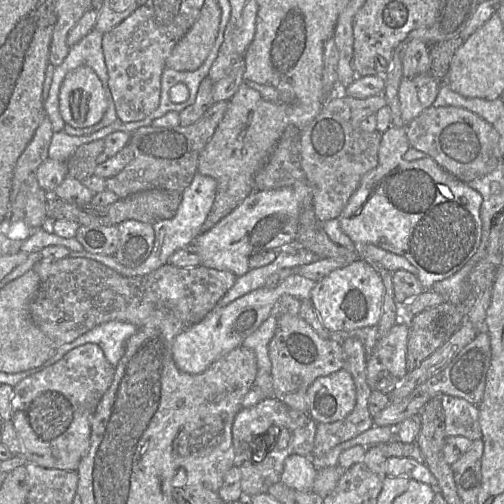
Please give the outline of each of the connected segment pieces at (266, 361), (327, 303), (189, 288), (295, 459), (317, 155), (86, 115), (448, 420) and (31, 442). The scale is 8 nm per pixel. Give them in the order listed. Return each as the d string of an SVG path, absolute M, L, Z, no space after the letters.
M276 309L253 333L247 336L241 345L254 352L257 361L257 371L270 373L271 361L268 345L274 336L277 326L278 309Z
M359 258L344 267L333 270L311 290L310 302L318 313L324 328L335 334L358 328L376 326L382 312L384 287L376 269Z
M71 257L56 260L41 259L32 270L38 274L40 285L31 302L31 319L54 349L71 343L95 326L109 321L128 322L140 328L157 309L169 309L176 319L186 323L186 327L188 327L212 311L237 279L237 276L226 270L202 265L182 268L167 263L147 275L124 277L96 261Z
M291 455L284 462L279 481L297 491L311 492L316 473L313 458Z
M338 90L328 98L316 118L301 131L301 166L311 187L314 213L321 223L339 217L362 177L377 166L382 133L365 132L360 123L386 105L383 93L359 99Z
M79 66L65 76L59 108L66 124L74 128L93 126L101 121L107 107L103 84L92 68Z
M441 395L446 437L463 436L471 441L481 439L479 411L476 405L450 395Z
M86 343L13 387L11 422L27 462L46 469L77 471L80 461L89 451L91 421L112 383L114 368L98 345Z

